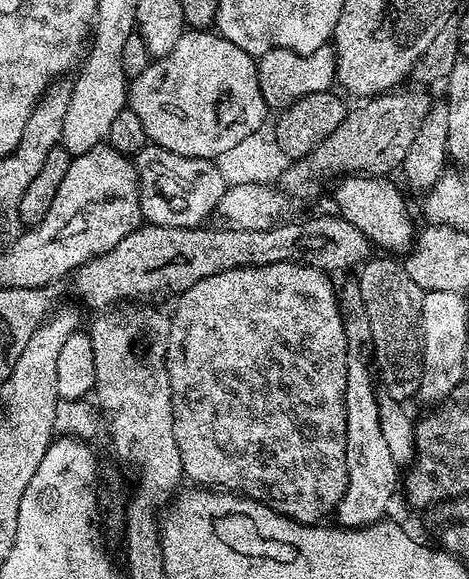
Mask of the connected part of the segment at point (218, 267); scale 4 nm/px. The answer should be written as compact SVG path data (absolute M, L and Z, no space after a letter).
M334 213L323 214L320 218L307 218L304 222L290 222L284 220L278 226L273 228L265 228L264 230L229 230L226 228L218 228L219 230L207 230L206 225L201 226L152 226L150 224L141 224L133 232L129 232L129 236L125 236L125 240L117 243L112 250L99 254L95 258L89 259L84 266L80 266L75 278L75 290L79 293L79 298L85 305L91 309L91 312L106 311L113 302L119 301L121 298L147 298L149 300L153 294L172 294L178 296L183 294L189 288L193 288L193 284L197 284L197 280L205 280L205 276L211 276L217 272L225 270L232 270L241 266L268 266L277 262L301 262L305 266L315 266L318 270L324 272L332 272L331 270L351 270L354 271L356 267L367 261L369 255L372 253L373 247L368 242L366 236L357 229L353 224L349 224L343 218L336 216Z

